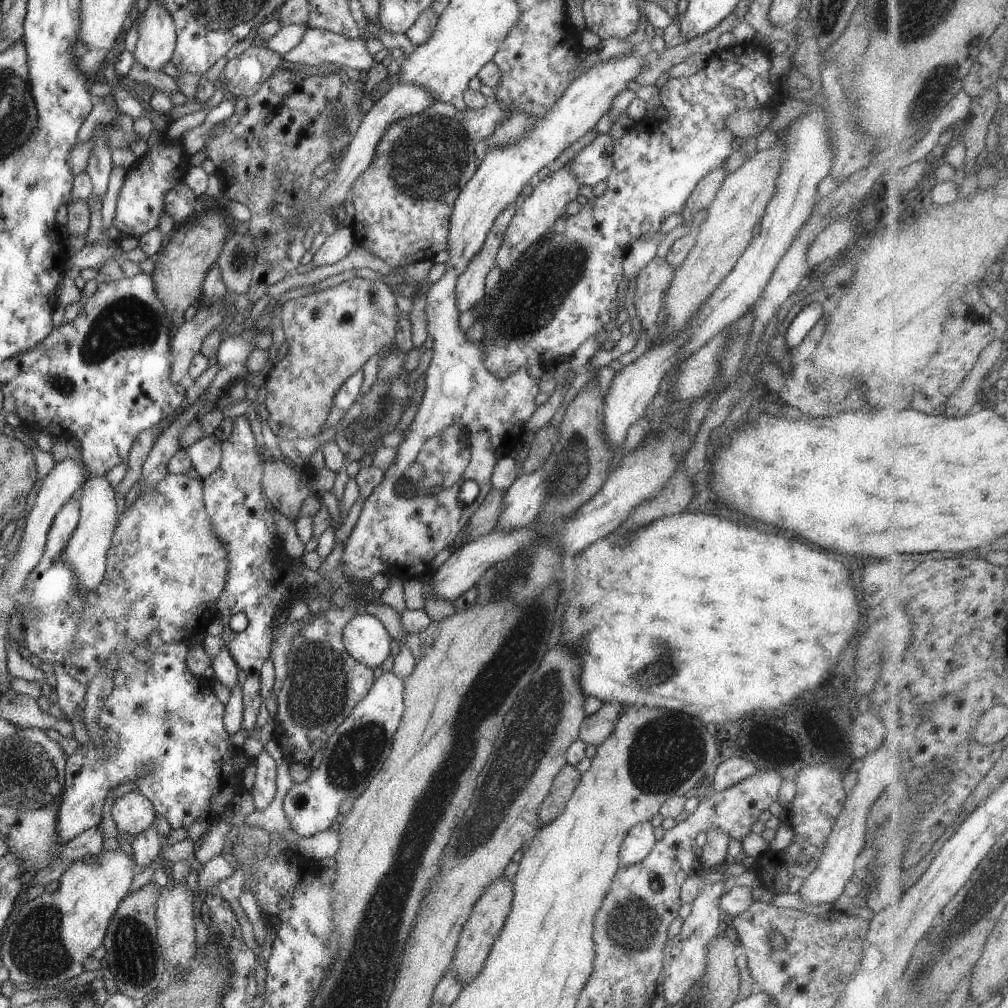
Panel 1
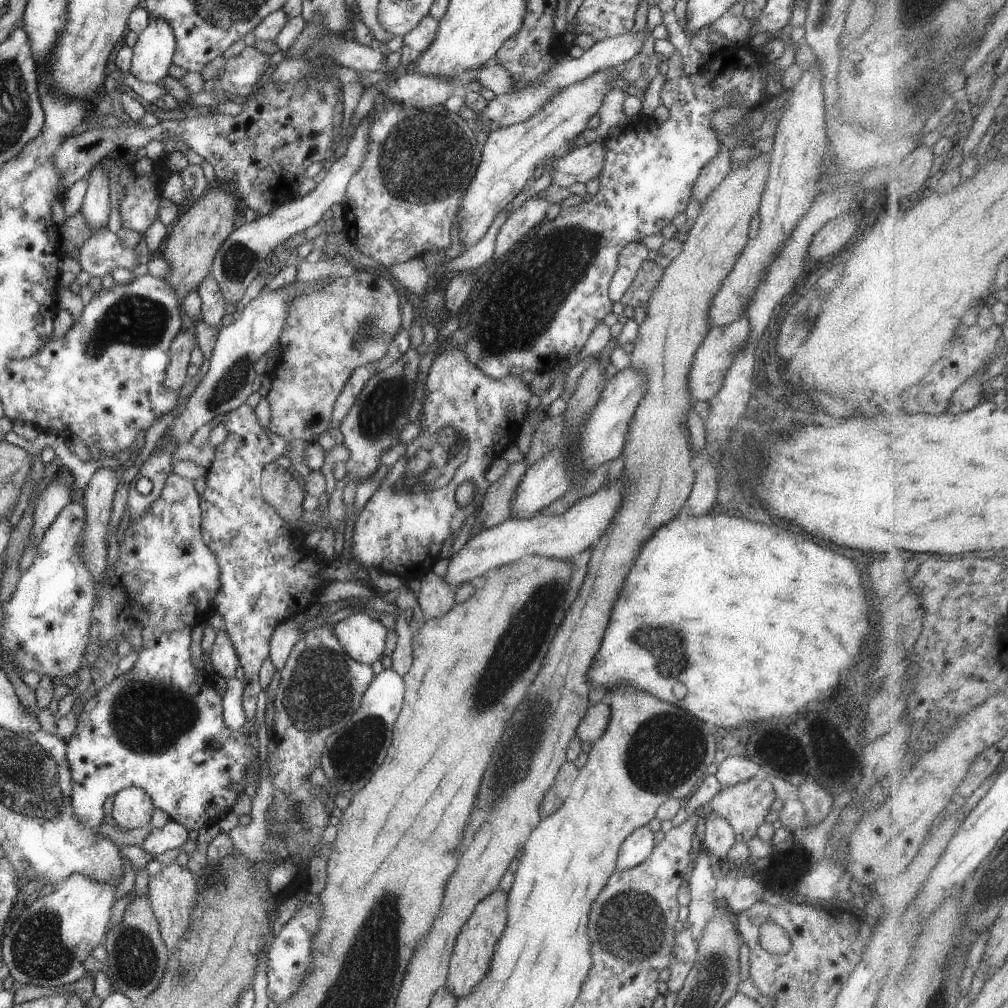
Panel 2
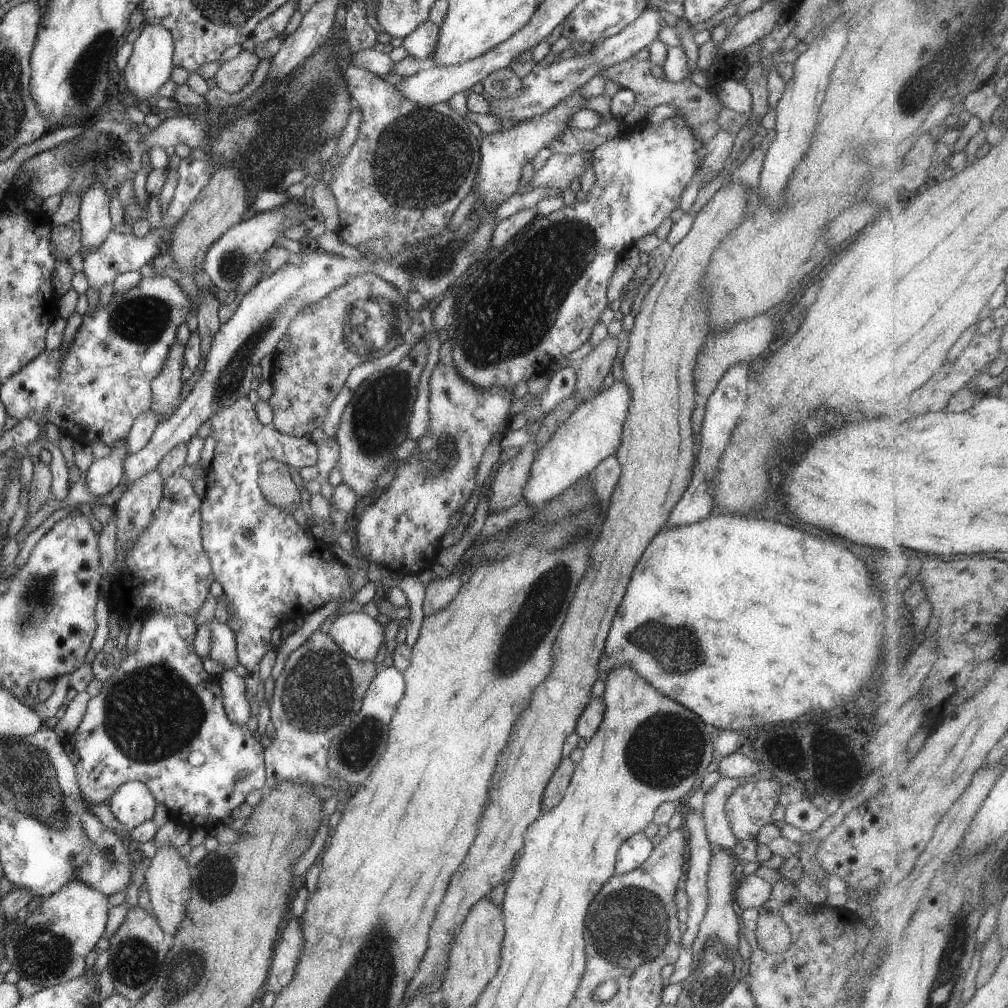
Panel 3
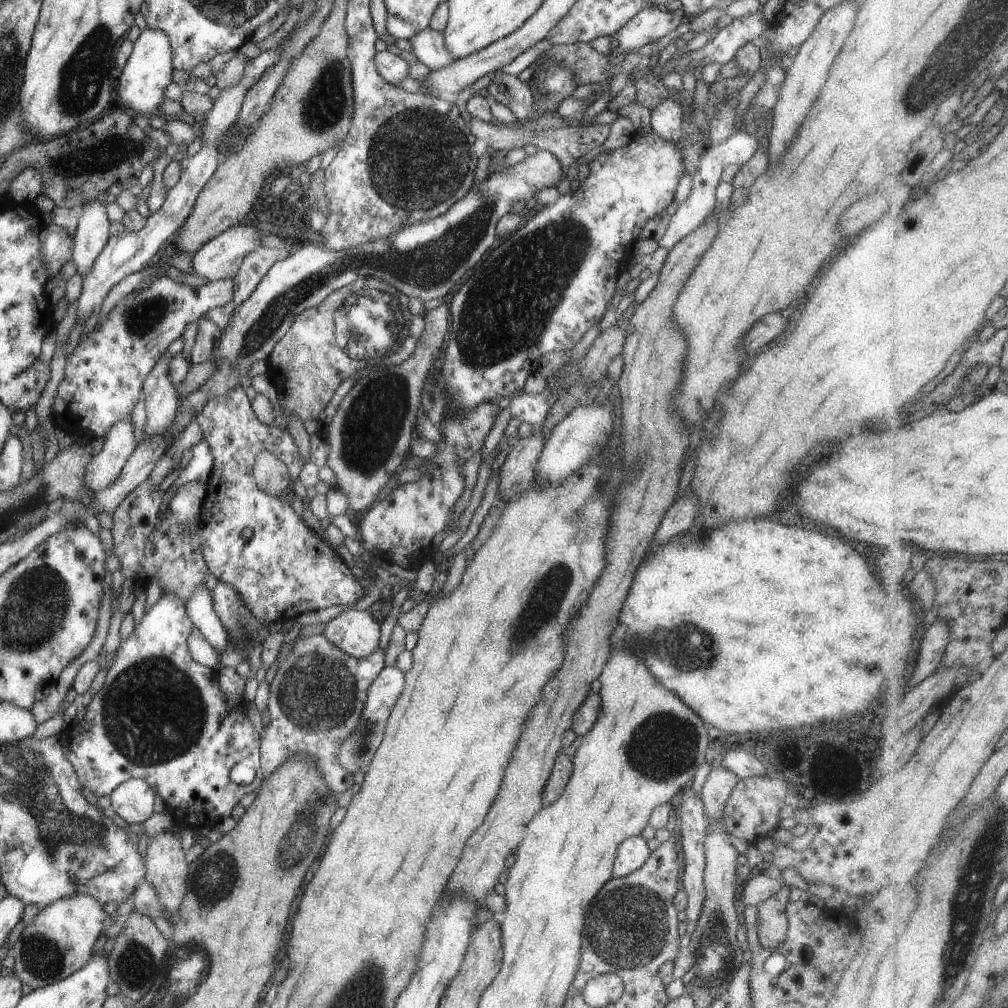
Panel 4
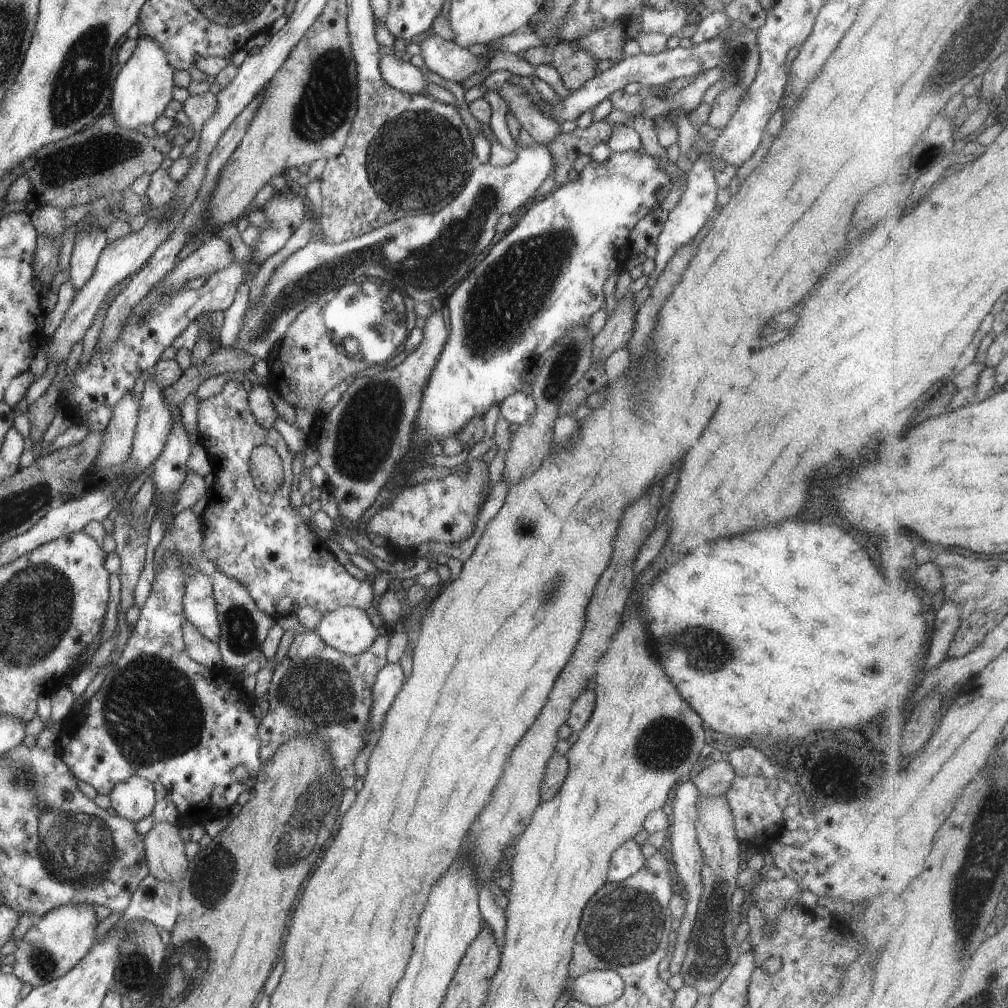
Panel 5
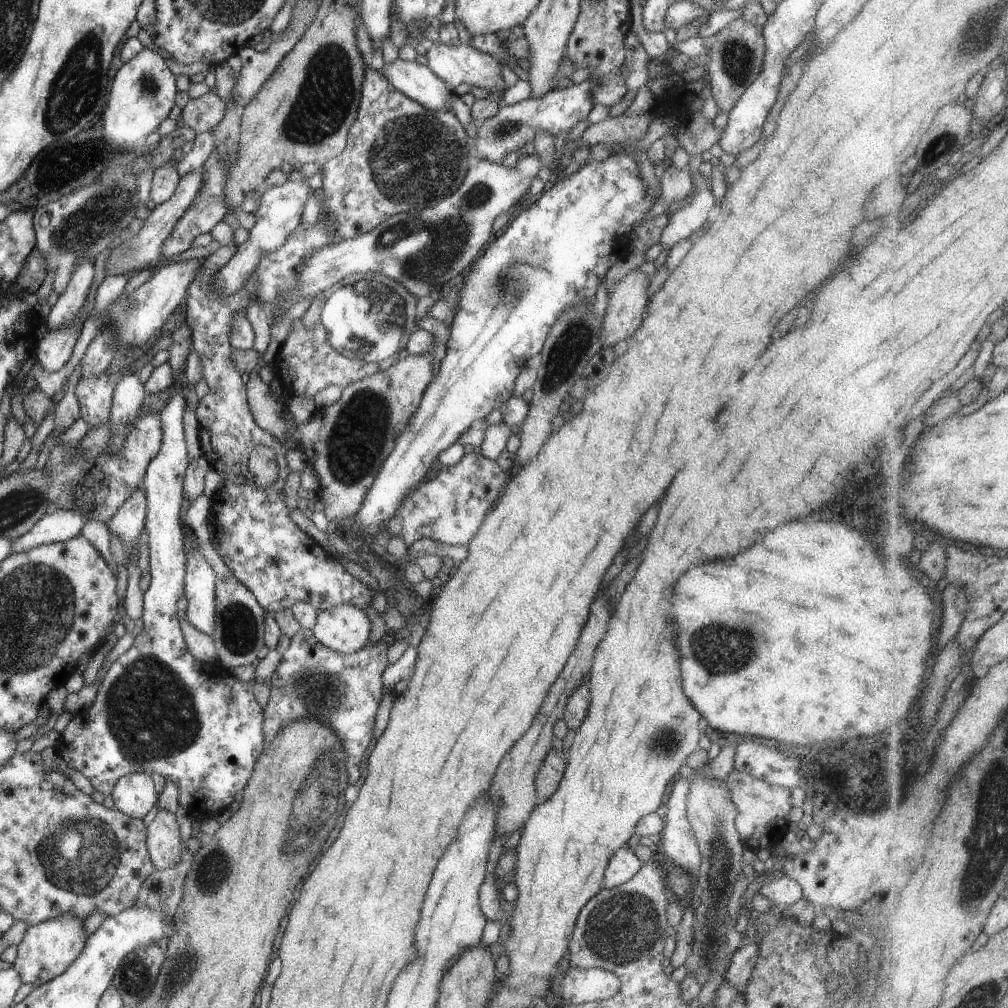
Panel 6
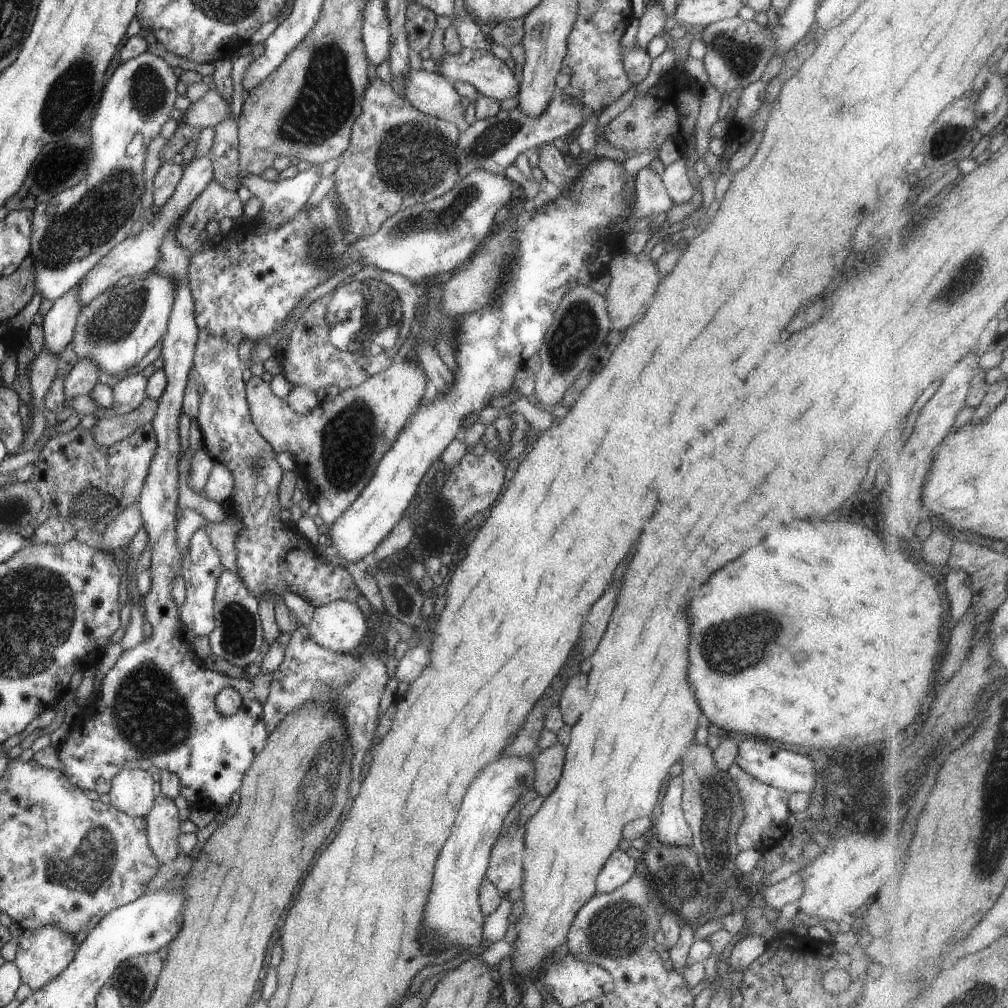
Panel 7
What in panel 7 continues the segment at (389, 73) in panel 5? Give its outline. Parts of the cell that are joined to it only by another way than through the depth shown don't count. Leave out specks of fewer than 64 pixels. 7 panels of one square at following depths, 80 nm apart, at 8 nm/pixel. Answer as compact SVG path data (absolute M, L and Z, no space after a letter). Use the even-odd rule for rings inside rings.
M408 70L408 77L402 82L405 98L423 114L463 125L464 107L460 96L451 82L433 70Z

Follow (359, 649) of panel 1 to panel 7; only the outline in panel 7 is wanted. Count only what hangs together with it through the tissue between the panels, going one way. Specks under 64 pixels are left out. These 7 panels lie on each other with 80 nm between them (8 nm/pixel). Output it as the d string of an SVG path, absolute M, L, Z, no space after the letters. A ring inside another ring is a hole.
M333 601L314 608L307 628L319 646L338 653L351 653L366 638L366 622L356 603Z

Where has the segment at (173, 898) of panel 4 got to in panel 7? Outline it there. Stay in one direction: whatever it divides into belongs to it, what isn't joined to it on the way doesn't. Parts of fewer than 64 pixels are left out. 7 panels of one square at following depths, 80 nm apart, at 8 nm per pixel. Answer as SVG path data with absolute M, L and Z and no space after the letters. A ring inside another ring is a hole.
M157 790L151 810L144 816L148 847L155 855L160 866L176 857L179 852L177 838L180 835L181 823L177 819L177 808L171 799L161 796Z

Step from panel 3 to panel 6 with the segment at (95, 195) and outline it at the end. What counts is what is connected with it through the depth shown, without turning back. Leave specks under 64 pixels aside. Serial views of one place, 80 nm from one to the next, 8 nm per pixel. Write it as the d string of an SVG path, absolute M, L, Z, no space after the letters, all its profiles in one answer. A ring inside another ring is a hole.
M94 258L77 259L63 294L59 295L43 320L49 331L64 327L80 310L93 282Z

